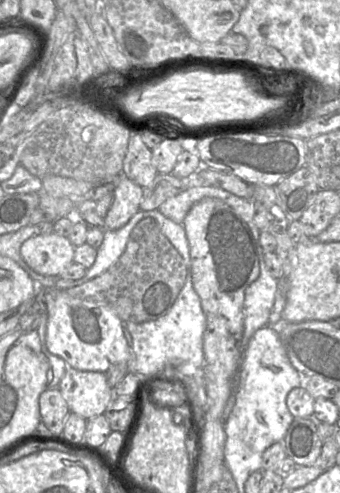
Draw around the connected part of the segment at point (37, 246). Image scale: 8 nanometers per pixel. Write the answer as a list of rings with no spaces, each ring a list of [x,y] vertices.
[[[52,233],[34,235],[27,239],[22,244],[20,253],[35,272],[60,277],[61,273],[74,263],[75,248],[67,237]]]

